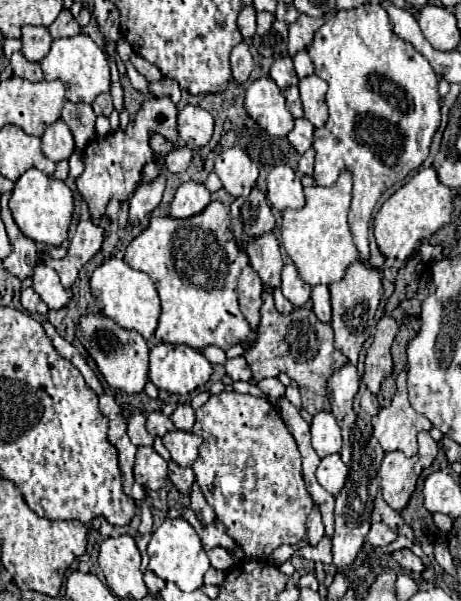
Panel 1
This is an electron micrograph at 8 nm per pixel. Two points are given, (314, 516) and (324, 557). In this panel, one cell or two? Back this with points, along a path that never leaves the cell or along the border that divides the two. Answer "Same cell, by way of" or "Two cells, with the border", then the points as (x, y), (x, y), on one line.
Two cells, with the border (308, 544), (312, 546), (317, 545), (317, 543), (319, 543), (319, 541), (321, 541), (321, 539), (326, 534)

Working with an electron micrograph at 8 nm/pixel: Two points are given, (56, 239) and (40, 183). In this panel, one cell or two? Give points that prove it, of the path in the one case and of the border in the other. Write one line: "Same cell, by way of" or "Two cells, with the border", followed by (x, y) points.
Same cell, by way of (54, 235), (58, 212), (47, 206)

